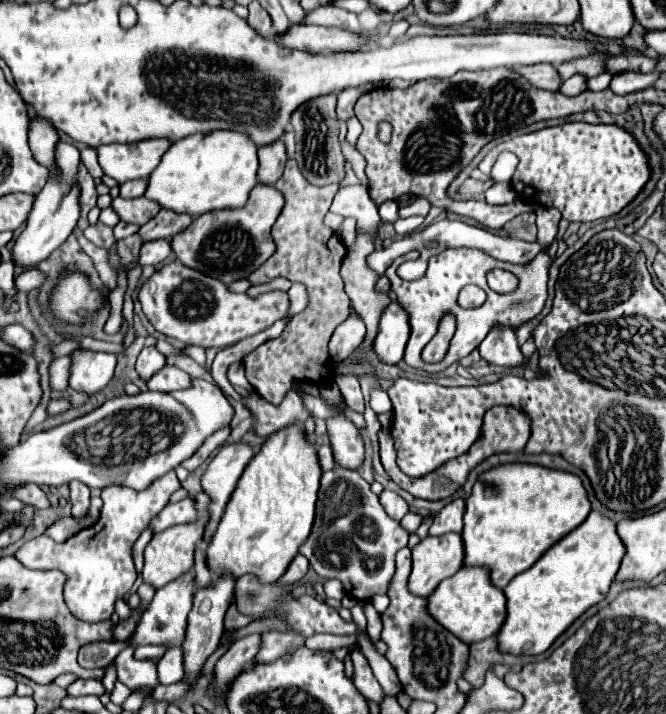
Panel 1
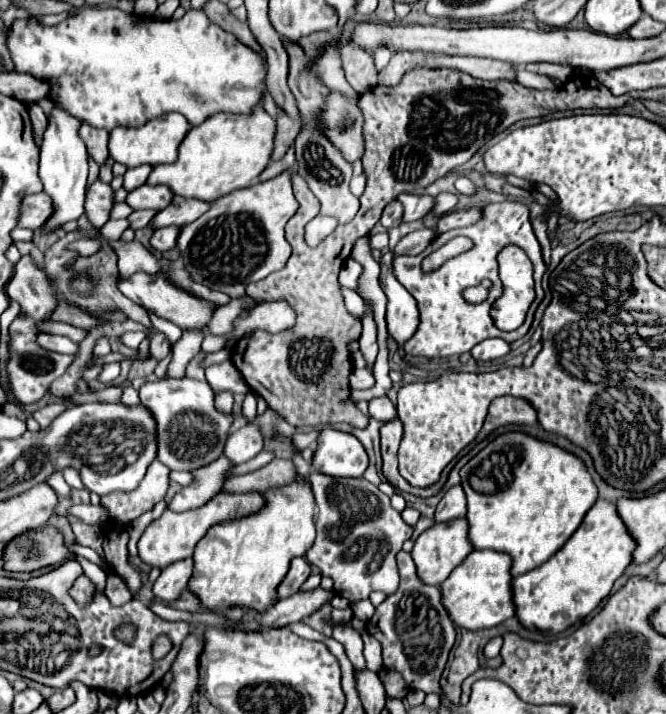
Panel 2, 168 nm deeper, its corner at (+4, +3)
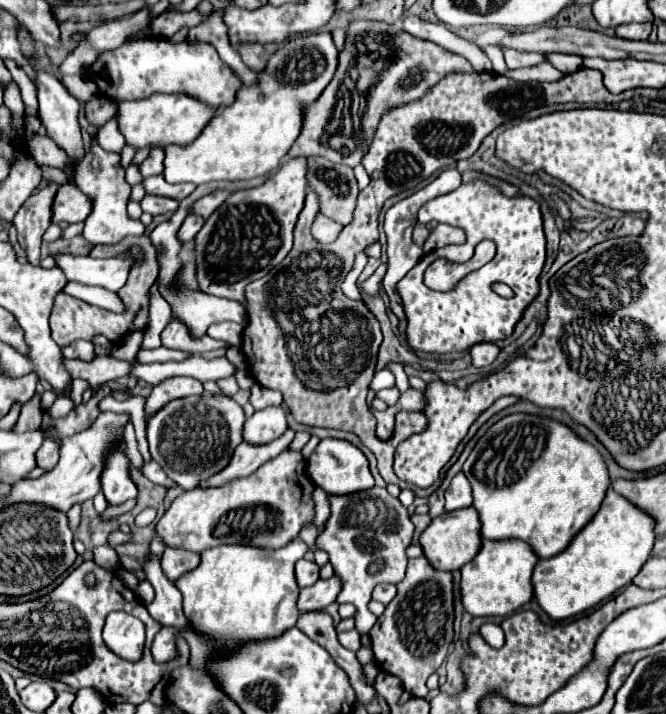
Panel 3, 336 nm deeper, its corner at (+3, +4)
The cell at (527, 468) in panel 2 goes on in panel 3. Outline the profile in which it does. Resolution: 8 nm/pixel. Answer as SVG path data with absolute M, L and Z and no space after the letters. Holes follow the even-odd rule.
M510 414L490 426L464 462L464 474L472 486L472 506L480 516L482 538L524 540L538 558L552 558L560 554L578 530L592 520L610 486L604 458L592 444L580 440L560 422L530 414Z

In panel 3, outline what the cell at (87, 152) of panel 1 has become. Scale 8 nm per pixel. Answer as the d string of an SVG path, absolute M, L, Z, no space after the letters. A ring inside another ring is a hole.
M96 96L94 100L86 102L86 106L84 106L84 116L86 116L86 120L88 120L96 130L100 130L106 122L110 122L110 118L116 116L116 108L118 108L116 102L108 100L108 98L104 98L104 96Z

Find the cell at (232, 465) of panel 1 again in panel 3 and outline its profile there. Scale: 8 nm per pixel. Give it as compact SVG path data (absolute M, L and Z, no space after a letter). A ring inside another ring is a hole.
M264 408L254 412L252 418L246 420L242 436L248 444L268 444L284 434L286 430L286 414L282 408Z

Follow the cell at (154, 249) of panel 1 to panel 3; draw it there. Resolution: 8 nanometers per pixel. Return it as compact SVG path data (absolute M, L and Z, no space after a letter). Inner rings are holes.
M186 216L186 220L182 222L180 230L178 230L178 240L180 242L190 242L194 240L194 236L198 234L198 230L202 228L204 220L200 216Z

